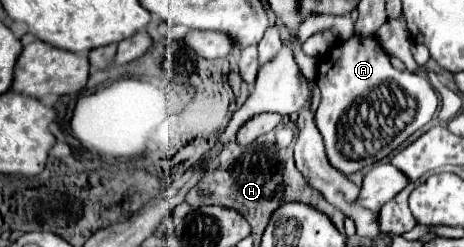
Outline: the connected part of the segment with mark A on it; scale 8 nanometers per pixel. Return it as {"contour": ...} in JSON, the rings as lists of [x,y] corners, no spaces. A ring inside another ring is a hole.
{"contour":[[[356,33],[348,41],[336,43],[320,59],[316,85],[322,93],[322,101],[316,109],[316,127],[324,137],[330,165],[344,175],[358,173],[386,159],[416,129],[424,127],[438,107],[438,95],[422,73],[394,69],[390,57],[374,37]],[[394,87],[404,93],[406,103],[392,95]]]}

